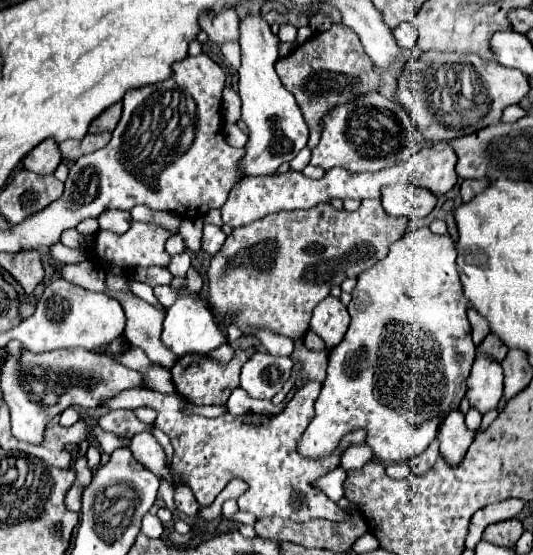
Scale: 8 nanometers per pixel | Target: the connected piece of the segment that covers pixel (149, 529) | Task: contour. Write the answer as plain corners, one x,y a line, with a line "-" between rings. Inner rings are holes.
147,514
147,516
143,518
143,528
141,528
141,532
143,532
147,538
161,538
161,536
163,536
163,524
161,524
161,520
159,520
157,516

